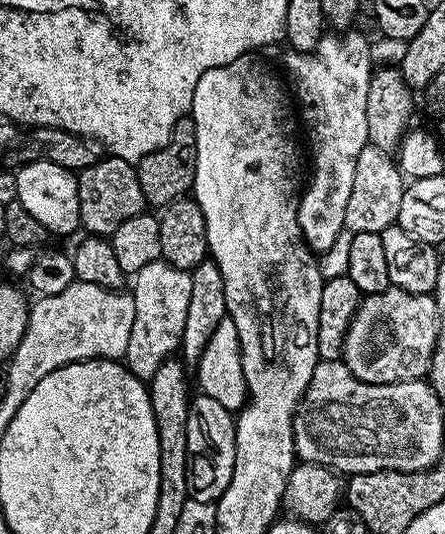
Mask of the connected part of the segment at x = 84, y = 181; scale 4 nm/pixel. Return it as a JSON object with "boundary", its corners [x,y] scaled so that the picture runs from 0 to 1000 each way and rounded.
{"boundary":[[[234,290],[216,307],[178,320],[173,371],[182,371],[184,433],[207,442],[247,446],[272,416],[317,401],[333,388],[326,363],[317,363],[317,341],[308,341],[306,309],[292,300]]]}

